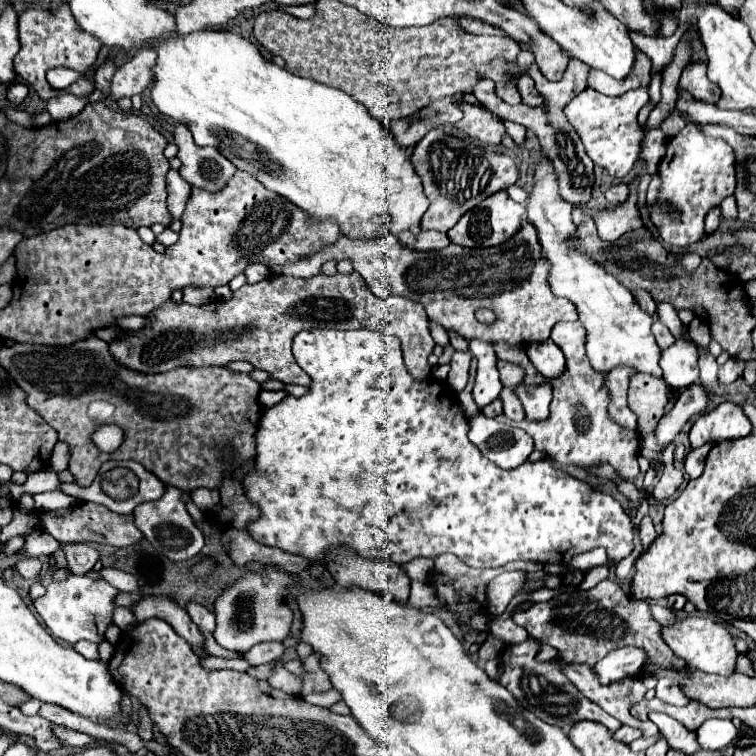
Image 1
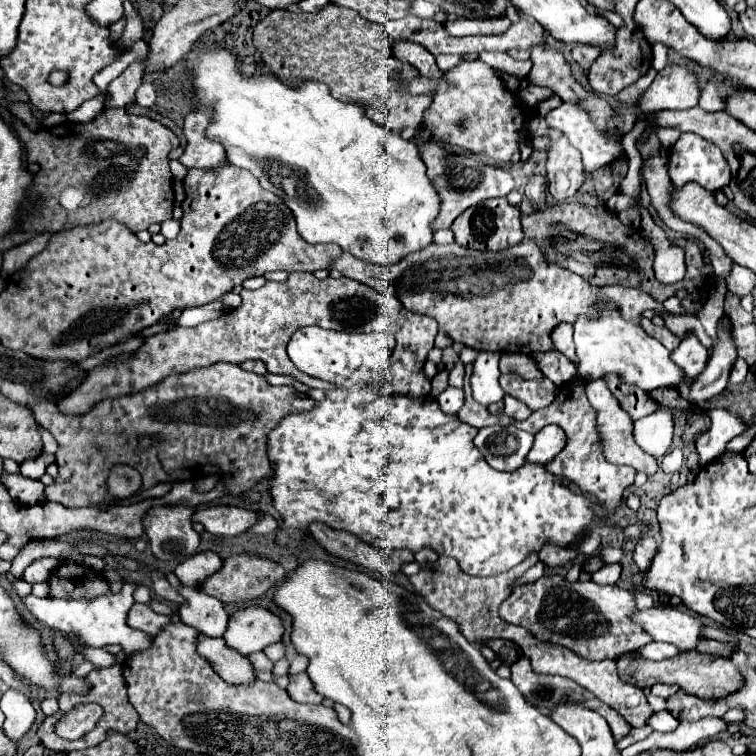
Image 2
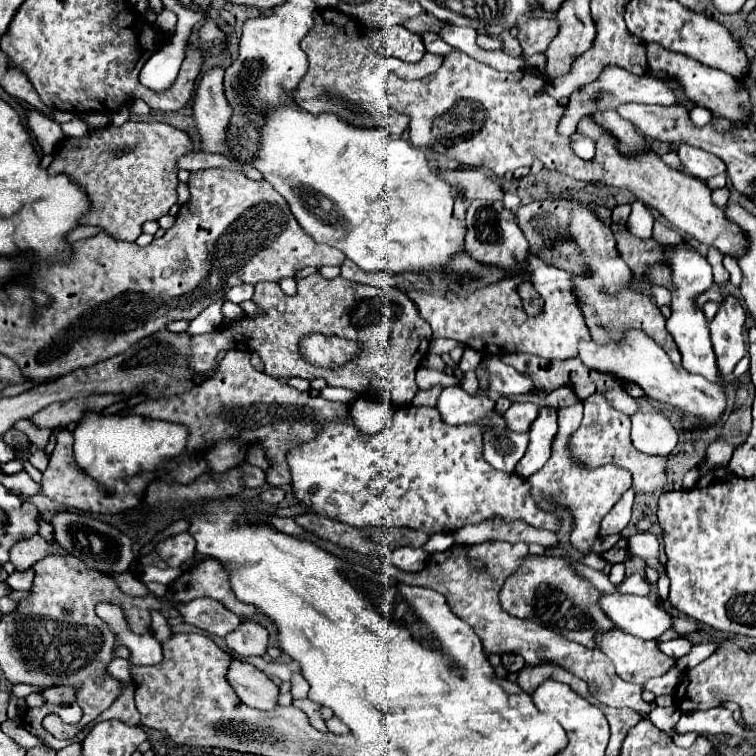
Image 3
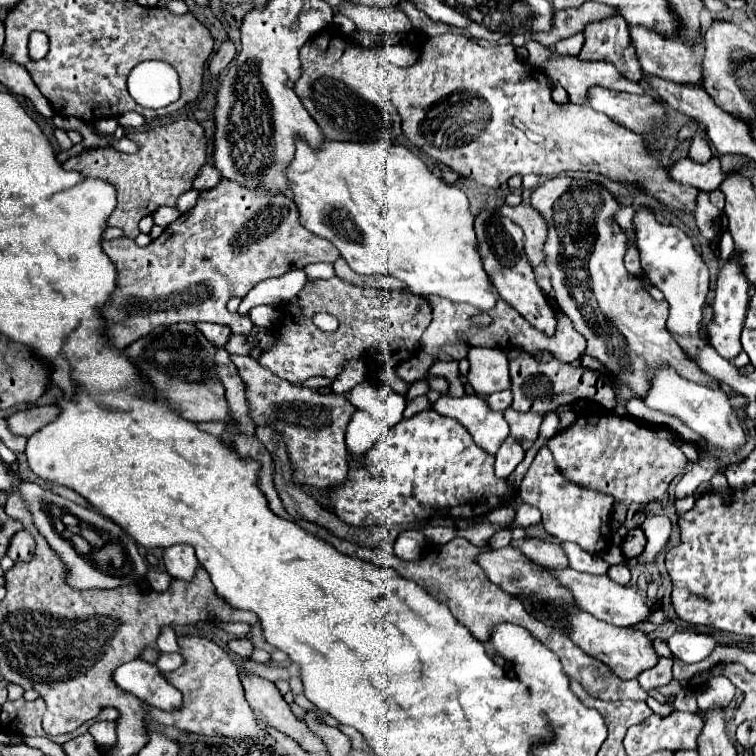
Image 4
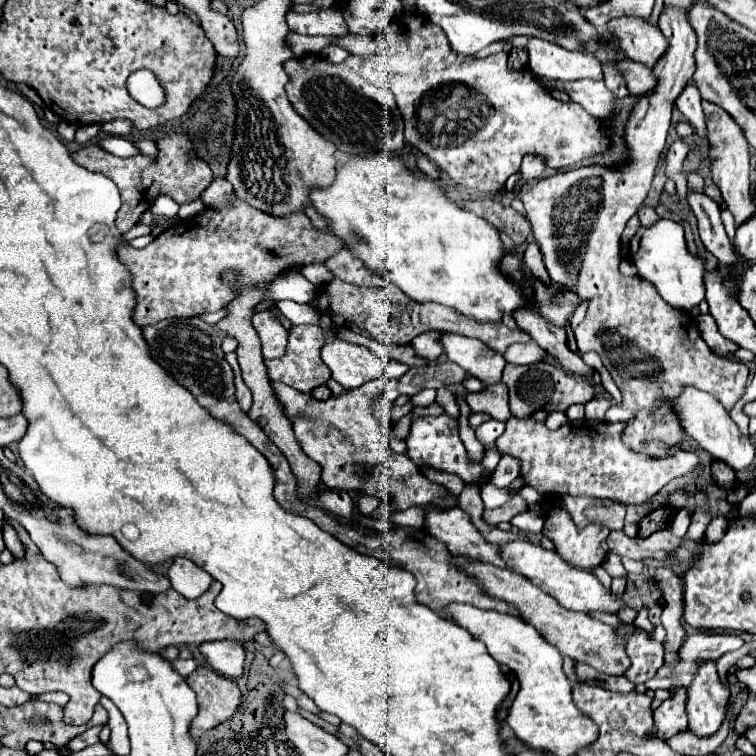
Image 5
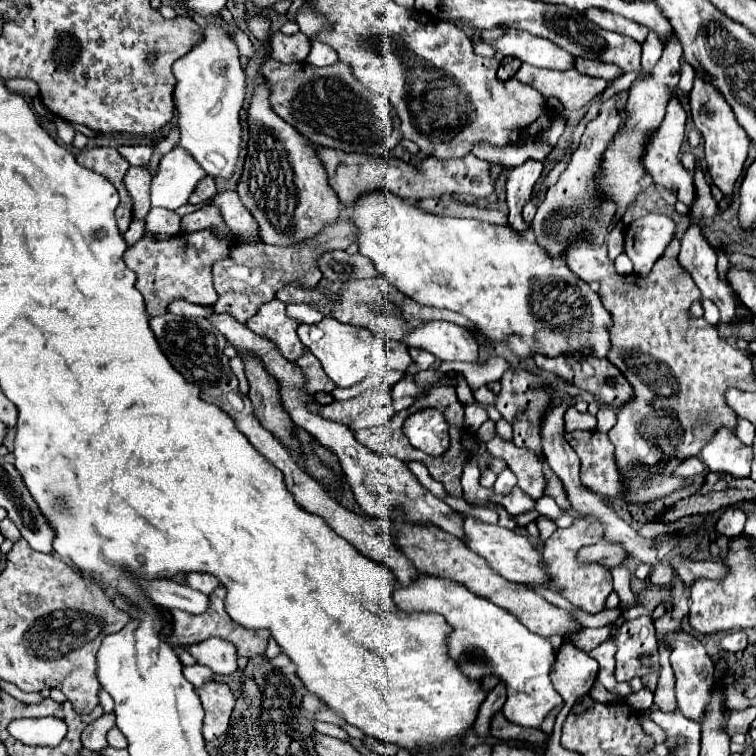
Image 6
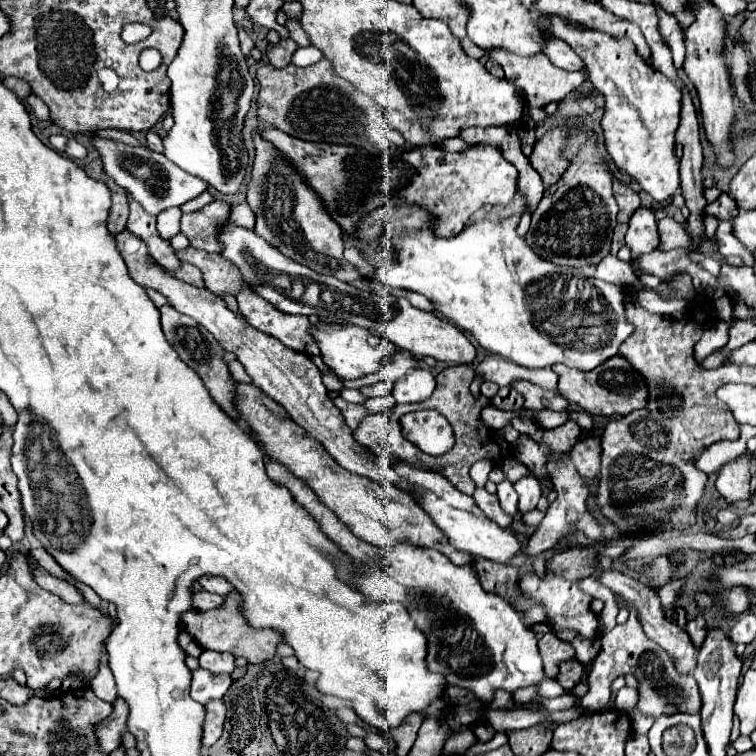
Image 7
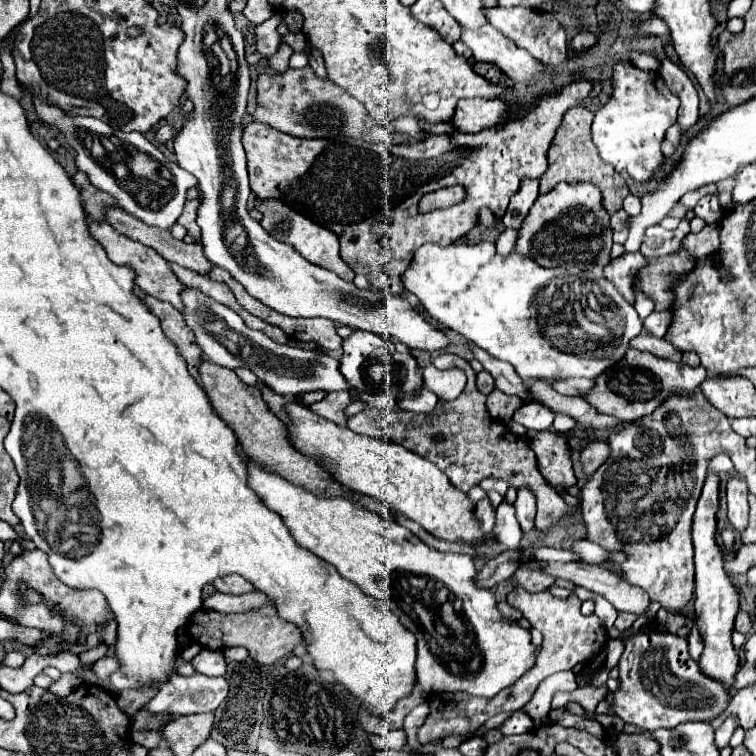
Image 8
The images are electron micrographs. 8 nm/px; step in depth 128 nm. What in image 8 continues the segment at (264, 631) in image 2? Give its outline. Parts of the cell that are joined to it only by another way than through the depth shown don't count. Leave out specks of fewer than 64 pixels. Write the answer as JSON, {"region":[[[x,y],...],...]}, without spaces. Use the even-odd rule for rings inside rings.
{"region":[[[202,650],[194,660],[192,660],[196,672],[206,674],[206,676],[224,676],[226,674],[226,660],[222,650]]]}

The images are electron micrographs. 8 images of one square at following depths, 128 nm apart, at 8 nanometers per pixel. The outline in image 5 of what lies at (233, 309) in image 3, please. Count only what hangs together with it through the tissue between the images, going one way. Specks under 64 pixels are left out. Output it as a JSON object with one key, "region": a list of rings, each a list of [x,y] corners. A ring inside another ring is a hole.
{"region":[[[290,272],[272,280],[264,290],[262,302],[280,302],[294,300],[302,304],[310,304],[316,298],[316,286],[308,282],[300,272]]]}

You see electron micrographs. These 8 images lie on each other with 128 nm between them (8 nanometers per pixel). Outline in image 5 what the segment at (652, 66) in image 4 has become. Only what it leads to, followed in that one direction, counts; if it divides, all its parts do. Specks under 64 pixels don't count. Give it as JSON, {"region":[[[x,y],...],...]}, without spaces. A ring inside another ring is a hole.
{"region":[[[616,18],[608,24],[622,52],[640,64],[654,66],[668,50],[668,40],[658,26],[644,18]]]}

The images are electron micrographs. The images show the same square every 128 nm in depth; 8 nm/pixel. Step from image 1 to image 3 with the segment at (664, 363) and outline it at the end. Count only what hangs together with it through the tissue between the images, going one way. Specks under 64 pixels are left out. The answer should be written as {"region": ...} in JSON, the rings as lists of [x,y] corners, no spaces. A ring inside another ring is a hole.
{"region":[[[678,244],[678,246],[666,248],[666,266],[670,266],[672,282],[676,286],[676,290],[672,292],[672,316],[668,318],[666,328],[670,330],[670,334],[674,336],[674,340],[678,344],[678,350],[682,354],[682,366],[692,374],[700,374],[700,376],[708,378],[710,382],[716,382],[718,366],[716,366],[716,356],[714,356],[712,342],[710,342],[708,324],[704,320],[702,310],[694,304],[694,296],[698,292],[708,290],[714,284],[710,262],[702,254],[698,254],[692,246]]]}

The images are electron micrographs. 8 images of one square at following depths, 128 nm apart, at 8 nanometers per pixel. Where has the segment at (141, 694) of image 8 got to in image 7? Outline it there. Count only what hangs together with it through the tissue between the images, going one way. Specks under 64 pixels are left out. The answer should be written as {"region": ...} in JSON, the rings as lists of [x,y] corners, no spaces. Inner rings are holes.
{"region":[[[120,698],[114,702],[114,712],[104,718],[100,724],[94,726],[94,734],[98,740],[98,746],[104,754],[110,754],[114,748],[120,746],[120,734],[126,732],[126,704],[120,702]]]}

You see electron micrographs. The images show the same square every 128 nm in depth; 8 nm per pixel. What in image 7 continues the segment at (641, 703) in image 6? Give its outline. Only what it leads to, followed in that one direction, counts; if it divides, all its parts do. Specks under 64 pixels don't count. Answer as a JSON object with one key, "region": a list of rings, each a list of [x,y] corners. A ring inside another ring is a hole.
{"region":[[[624,686],[622,690],[618,690],[616,694],[616,708],[622,712],[630,712],[638,702],[638,690],[636,688],[628,688]]]}

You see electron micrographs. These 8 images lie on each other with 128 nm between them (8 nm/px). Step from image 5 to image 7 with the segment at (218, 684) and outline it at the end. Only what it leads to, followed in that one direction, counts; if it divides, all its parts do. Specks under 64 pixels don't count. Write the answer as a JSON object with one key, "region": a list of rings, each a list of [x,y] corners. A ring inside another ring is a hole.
{"region":[[[210,700],[206,704],[206,722],[204,722],[204,748],[210,748],[224,730],[224,718],[226,718],[226,706],[224,700]]]}

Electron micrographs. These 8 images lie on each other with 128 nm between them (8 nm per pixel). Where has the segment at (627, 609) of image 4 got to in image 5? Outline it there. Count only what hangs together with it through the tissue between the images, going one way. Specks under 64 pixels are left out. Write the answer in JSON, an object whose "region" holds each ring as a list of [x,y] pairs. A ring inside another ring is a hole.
{"region":[[[508,542],[502,548],[502,558],[506,558],[512,572],[520,572],[522,576],[530,578],[538,588],[546,590],[562,606],[576,612],[604,612],[604,614],[618,614],[626,604],[622,602],[622,596],[612,594],[610,588],[606,588],[594,574],[580,570],[576,566],[570,566],[560,554],[548,552],[542,546],[530,544],[530,542]]]}

